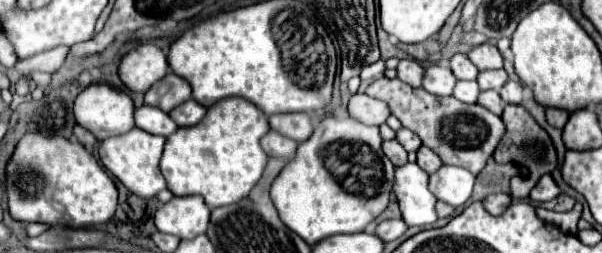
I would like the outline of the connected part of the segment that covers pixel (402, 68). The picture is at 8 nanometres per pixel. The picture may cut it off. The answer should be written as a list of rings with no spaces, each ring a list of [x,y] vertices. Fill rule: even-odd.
[[[402,59],[398,65],[398,79],[412,85],[412,87],[422,87],[422,79],[424,79],[426,69],[414,61],[414,59]]]

